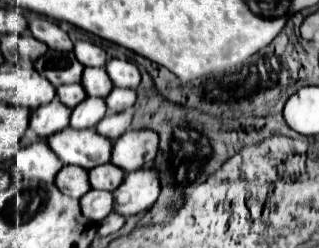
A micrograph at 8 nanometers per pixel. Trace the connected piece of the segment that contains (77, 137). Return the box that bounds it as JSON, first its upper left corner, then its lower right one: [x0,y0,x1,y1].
[48,128,112,170]

